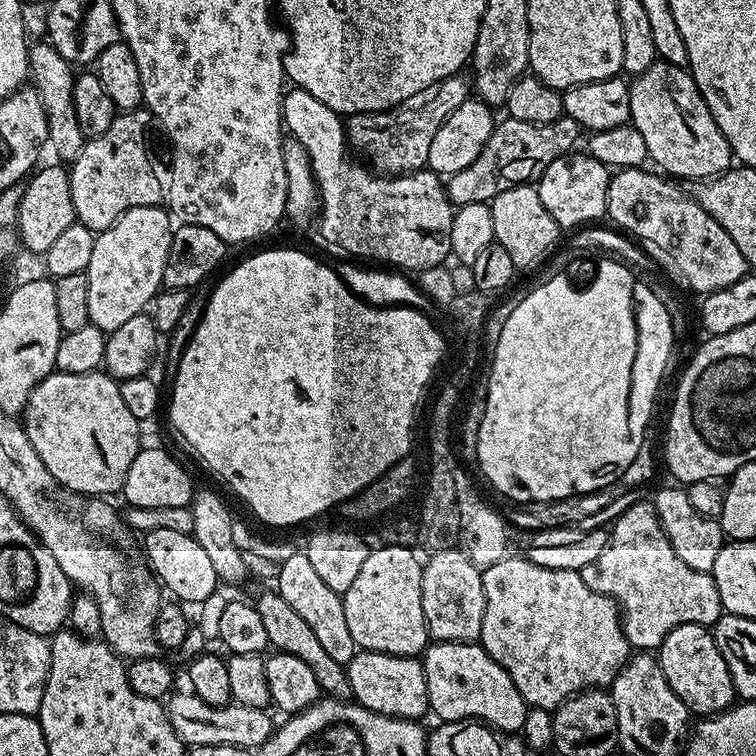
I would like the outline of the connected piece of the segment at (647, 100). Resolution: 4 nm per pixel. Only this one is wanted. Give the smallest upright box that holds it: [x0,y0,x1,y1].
[628,59,733,182]

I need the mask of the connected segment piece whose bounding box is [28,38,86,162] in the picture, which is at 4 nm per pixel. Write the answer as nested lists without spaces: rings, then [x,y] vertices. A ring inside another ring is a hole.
[[[40,38],[40,40],[33,39],[28,45],[28,71],[31,87],[36,89],[38,98],[42,102],[42,110],[46,110],[48,144],[61,156],[59,157],[61,161],[71,162],[82,150],[86,139],[84,131],[78,126],[78,118],[74,114],[76,76],[73,65],[68,64],[66,58],[62,58],[47,39]]]

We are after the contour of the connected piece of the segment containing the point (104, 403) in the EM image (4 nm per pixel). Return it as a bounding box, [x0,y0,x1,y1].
[22,370,142,498]

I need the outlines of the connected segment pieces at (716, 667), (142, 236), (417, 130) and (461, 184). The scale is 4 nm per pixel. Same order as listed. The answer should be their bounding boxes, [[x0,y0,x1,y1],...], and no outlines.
[[658,624,737,717],[87,204,174,334],[344,74,470,178],[447,115,582,206]]

